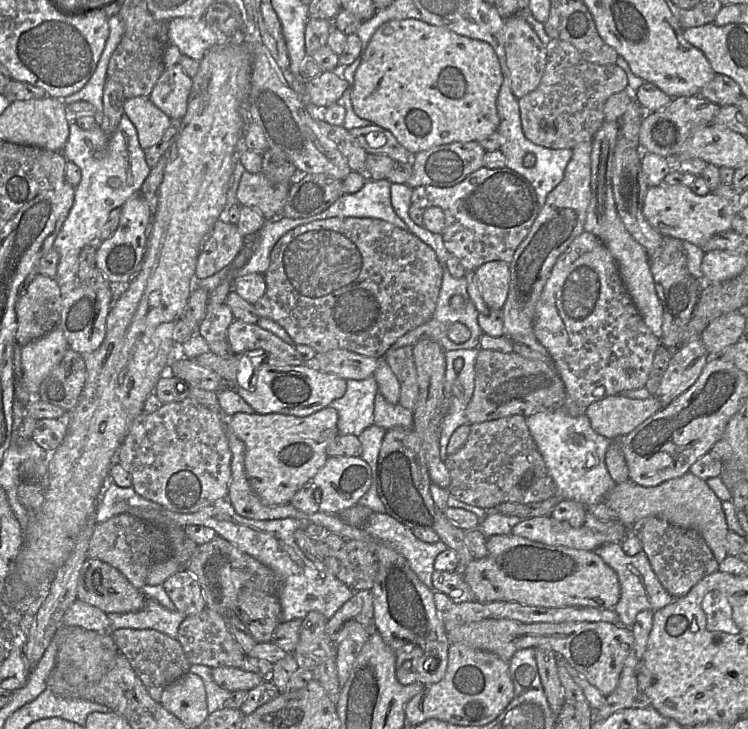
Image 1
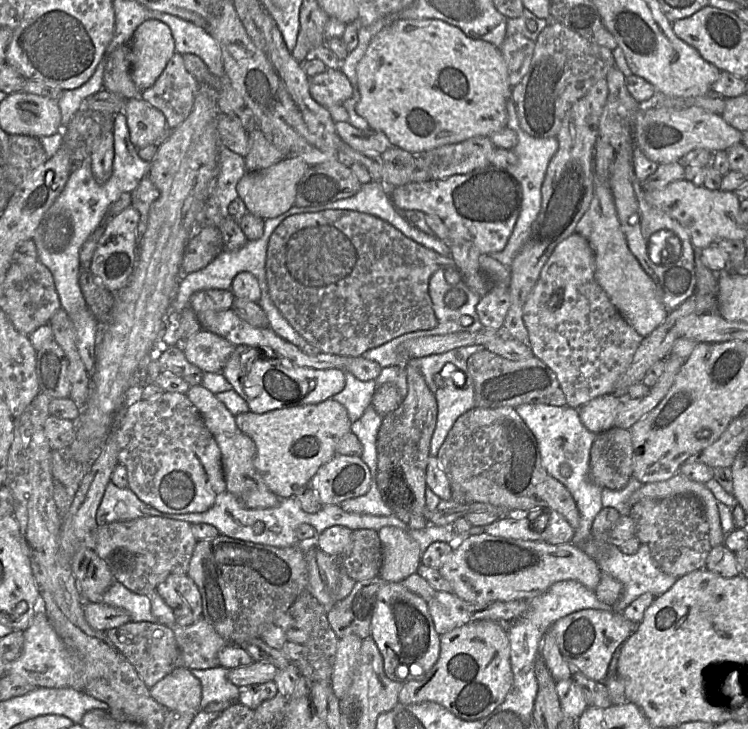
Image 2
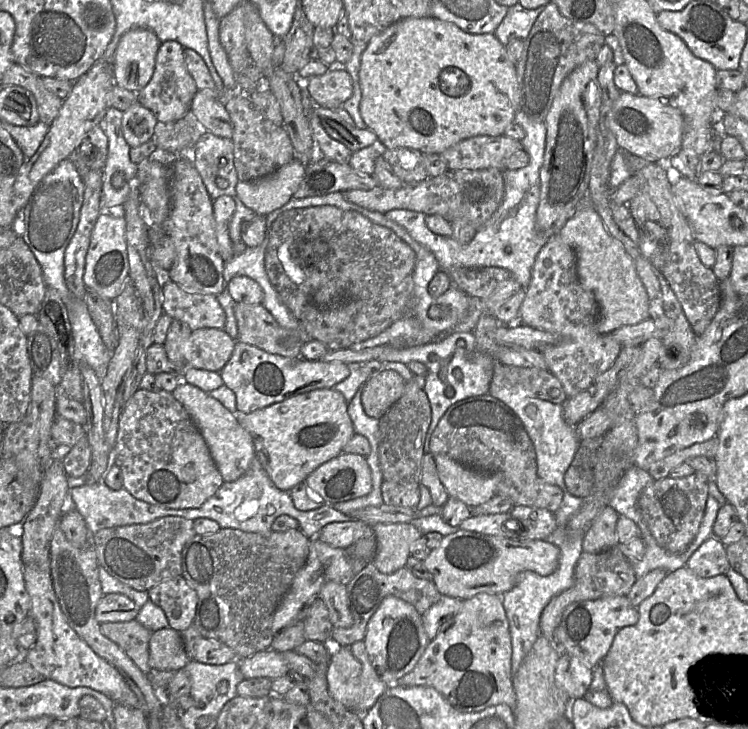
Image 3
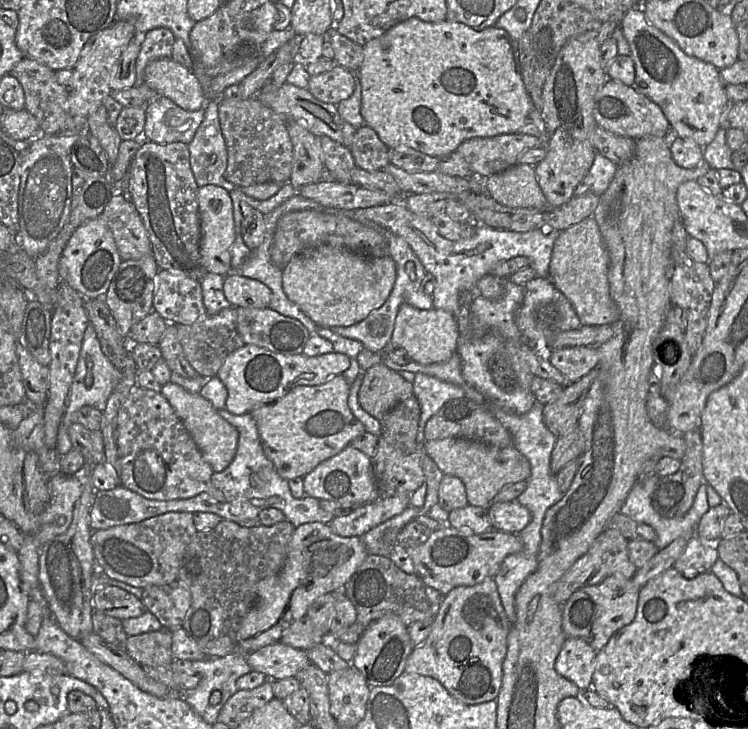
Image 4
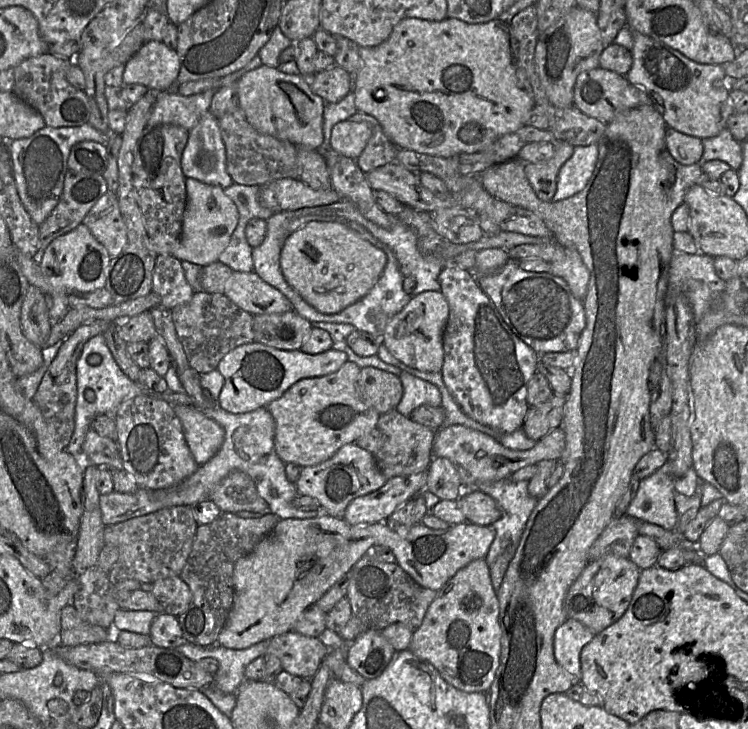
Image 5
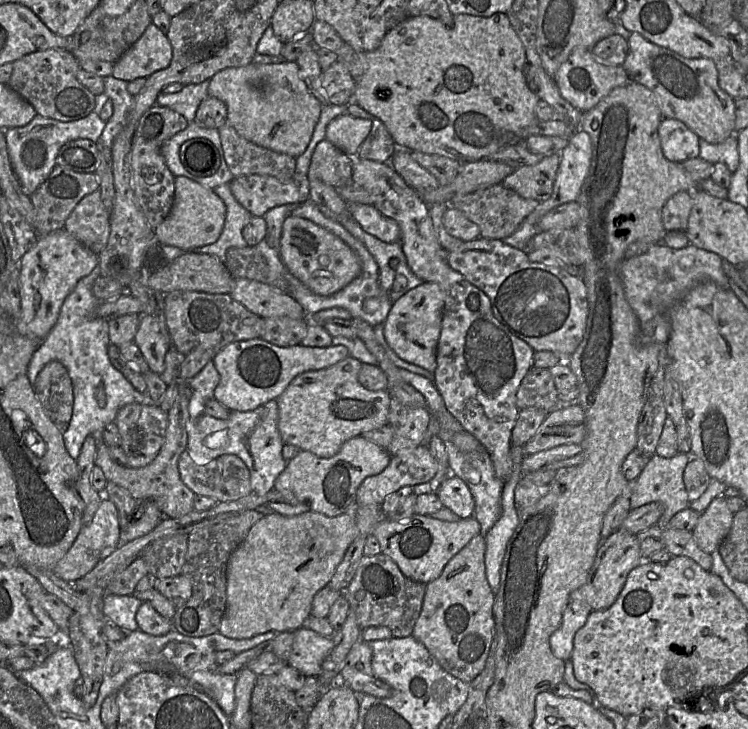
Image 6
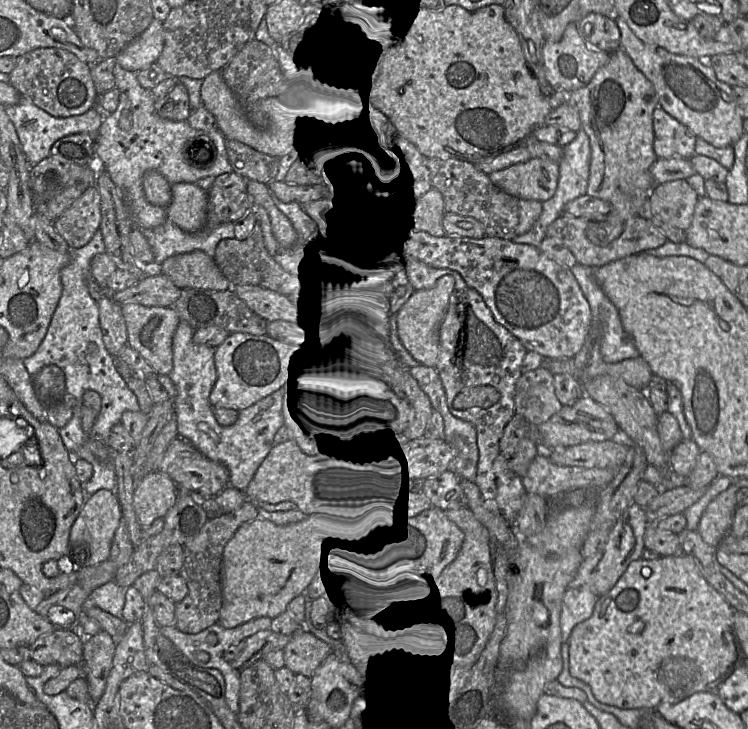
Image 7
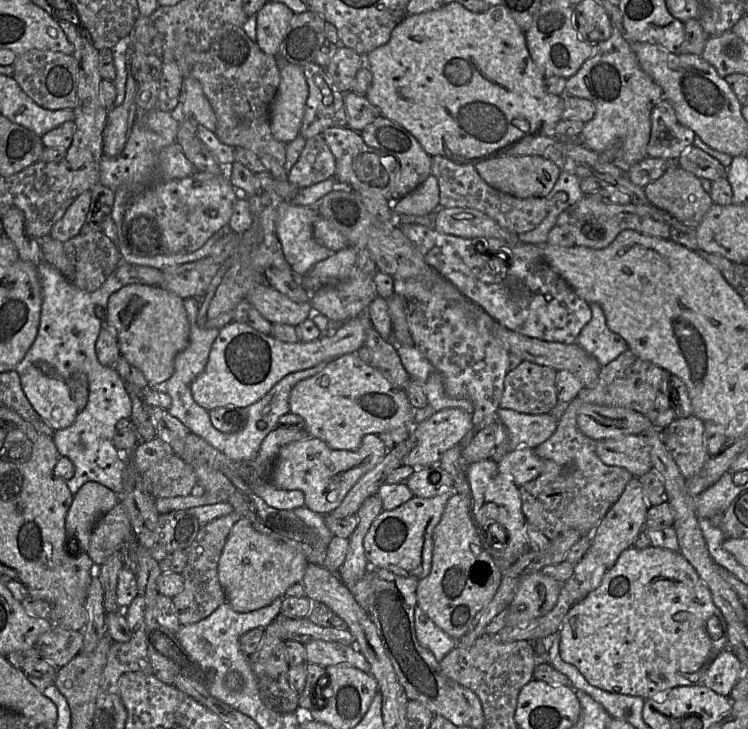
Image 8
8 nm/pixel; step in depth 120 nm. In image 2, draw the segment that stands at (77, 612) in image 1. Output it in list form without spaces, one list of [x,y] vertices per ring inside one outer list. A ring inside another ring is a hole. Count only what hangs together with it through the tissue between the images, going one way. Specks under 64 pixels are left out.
[[[85,602],[84,617],[91,628],[106,632],[131,621],[129,613],[122,608],[107,605],[103,602]]]

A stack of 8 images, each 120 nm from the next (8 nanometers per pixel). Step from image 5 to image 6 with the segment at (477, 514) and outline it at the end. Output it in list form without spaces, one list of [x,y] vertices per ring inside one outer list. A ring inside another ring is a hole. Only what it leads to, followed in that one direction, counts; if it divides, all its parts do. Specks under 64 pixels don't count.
[[[449,474],[435,485],[434,492],[445,508],[462,519],[473,518],[475,501],[469,487],[457,476]]]

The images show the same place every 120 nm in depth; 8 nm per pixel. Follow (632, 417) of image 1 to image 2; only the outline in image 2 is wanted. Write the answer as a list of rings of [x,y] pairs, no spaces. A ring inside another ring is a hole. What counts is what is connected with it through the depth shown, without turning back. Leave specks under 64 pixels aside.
[[[613,394],[598,396],[578,409],[584,426],[594,434],[600,434],[615,427],[620,398]]]

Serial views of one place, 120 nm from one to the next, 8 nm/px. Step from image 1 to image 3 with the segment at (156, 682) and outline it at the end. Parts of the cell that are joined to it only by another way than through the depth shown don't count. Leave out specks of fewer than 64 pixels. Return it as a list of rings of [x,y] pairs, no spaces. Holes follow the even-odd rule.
[[[136,619],[127,622],[100,623],[100,630],[104,636],[118,645],[144,674],[152,670],[149,666],[151,630]]]

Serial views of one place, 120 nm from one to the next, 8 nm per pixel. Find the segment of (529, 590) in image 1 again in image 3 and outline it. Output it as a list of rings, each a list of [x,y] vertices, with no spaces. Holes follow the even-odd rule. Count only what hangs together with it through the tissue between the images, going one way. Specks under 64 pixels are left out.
[[[460,529],[453,534],[443,536],[440,545],[431,551],[423,560],[423,564],[432,574],[432,582],[441,595],[465,601],[480,593],[501,596],[515,586],[517,577],[525,571],[549,576],[558,568],[559,558],[560,548],[548,541],[509,539]]]

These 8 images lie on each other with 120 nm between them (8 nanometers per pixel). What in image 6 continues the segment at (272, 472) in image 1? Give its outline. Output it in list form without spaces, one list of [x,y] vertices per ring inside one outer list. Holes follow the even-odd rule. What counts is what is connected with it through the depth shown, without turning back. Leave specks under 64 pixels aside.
[[[349,355],[328,368],[299,374],[290,382],[277,398],[278,429],[284,444],[312,452],[320,458],[330,458],[349,439],[387,425],[390,394],[387,390],[372,391],[363,387],[358,380],[361,365],[358,359]]]

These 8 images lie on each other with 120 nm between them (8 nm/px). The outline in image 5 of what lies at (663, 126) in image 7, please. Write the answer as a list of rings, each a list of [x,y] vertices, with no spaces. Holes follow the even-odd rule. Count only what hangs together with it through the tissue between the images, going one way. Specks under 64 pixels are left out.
[[[667,127],[665,143],[671,156],[680,164],[693,165],[703,162],[702,139]]]

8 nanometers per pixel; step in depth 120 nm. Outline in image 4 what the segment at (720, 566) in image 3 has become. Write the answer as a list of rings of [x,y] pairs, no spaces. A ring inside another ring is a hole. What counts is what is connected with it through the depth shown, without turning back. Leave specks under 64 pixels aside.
[[[692,537],[673,568],[682,573],[685,578],[694,578],[705,572],[710,572],[719,559],[714,542],[705,542],[699,537]]]

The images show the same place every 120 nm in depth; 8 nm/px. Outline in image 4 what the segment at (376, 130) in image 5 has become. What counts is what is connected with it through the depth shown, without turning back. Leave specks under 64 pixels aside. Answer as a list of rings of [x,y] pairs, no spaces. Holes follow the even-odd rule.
[[[367,124],[356,128],[349,149],[357,168],[378,171],[390,164],[389,148]]]

